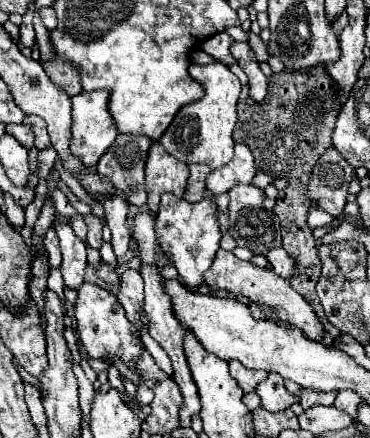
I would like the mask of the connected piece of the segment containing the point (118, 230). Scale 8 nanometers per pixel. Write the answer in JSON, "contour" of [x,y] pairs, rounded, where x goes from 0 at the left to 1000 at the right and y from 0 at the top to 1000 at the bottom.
{"contour":[[[295,447],[295,452],[278,452],[273,466],[284,475],[284,507],[305,534],[305,548],[300,548],[305,575],[311,575],[316,594],[327,594],[349,566],[349,553],[354,553],[349,498],[343,498],[349,461],[327,447]]]}

